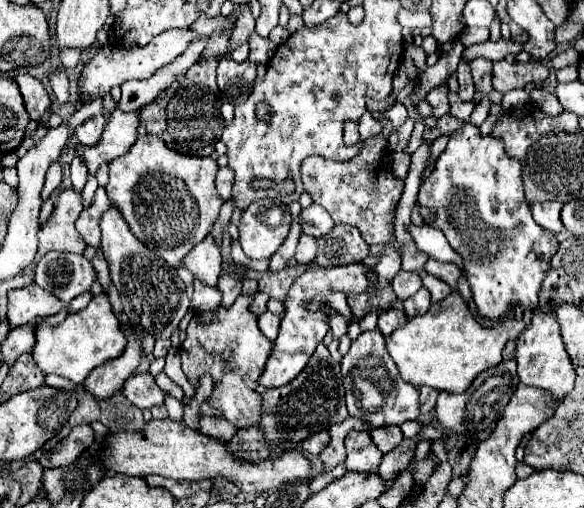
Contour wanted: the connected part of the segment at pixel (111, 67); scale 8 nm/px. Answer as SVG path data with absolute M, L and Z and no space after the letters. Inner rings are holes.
M171 28L171 30L165 30L163 34L155 36L145 48L135 48L135 50L121 50L117 46L113 46L111 50L109 48L103 48L93 60L91 64L83 70L81 78L79 78L79 84L83 88L83 98L81 102L85 102L89 96L91 98L97 98L97 96L103 96L105 92L109 92L113 86L121 86L125 80L145 80L149 76L153 76L163 64L175 60L177 56L181 56L187 46L197 40L199 34L193 30L193 28Z

